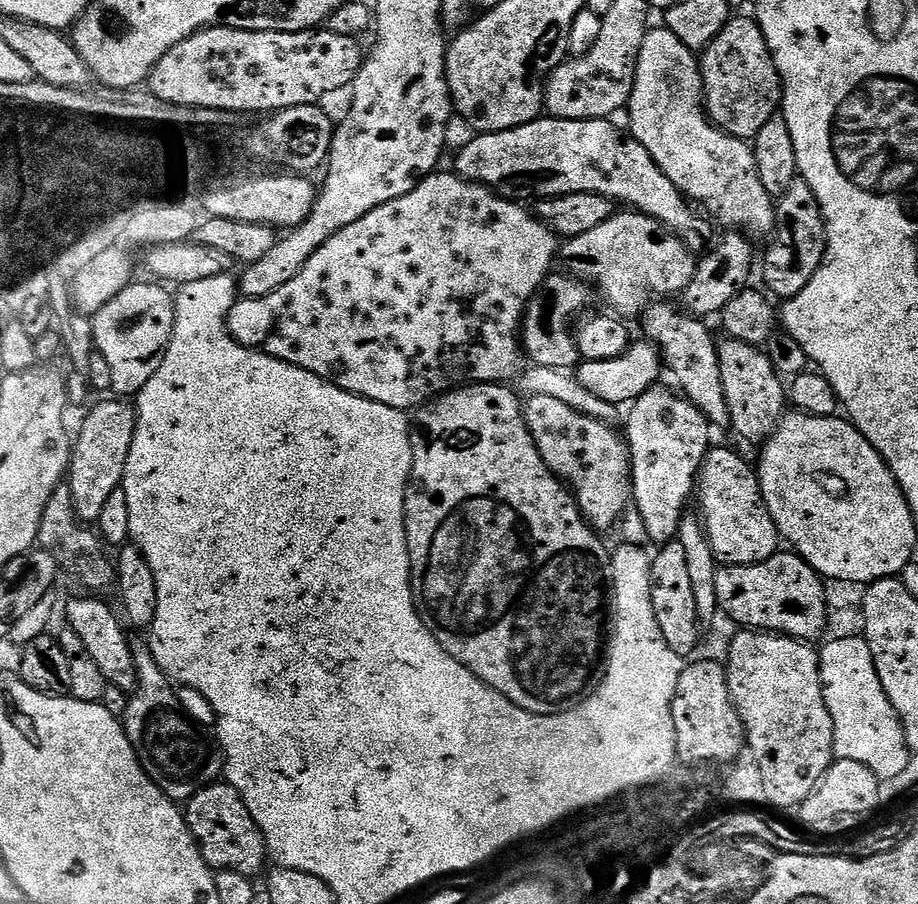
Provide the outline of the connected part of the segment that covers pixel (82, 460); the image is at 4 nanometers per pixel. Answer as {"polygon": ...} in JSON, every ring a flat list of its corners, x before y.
{"polygon":[[111,399,90,409,88,417,80,424,80,433,77,436,75,433,74,436,66,482,74,498,76,518,81,522,99,521,102,510,106,507,106,501,110,499,110,494,114,494,114,490,123,485,126,458,134,442,135,407,125,401]]}

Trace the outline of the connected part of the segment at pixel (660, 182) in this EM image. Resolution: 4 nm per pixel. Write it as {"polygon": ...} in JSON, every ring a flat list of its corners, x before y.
{"polygon":[[541,118,510,130,476,134,468,146,455,153,454,172,465,180,483,184,497,194,507,194,512,198,587,192,605,196,617,205,654,217,693,253,703,253,713,239,713,225,699,211,692,212,693,205,674,186,674,182,662,174,651,154,631,135,624,133,623,136,612,123,611,119]]}

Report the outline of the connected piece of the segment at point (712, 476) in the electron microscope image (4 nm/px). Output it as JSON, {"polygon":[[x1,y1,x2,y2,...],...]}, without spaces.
{"polygon":[[709,447,700,467,698,500,699,496,704,532,721,565,757,564,781,547,780,532,762,498,757,469,753,465,751,468,738,453]]}

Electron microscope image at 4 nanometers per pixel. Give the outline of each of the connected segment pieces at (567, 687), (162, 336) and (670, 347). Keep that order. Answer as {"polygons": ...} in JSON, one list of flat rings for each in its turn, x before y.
{"polygons":[[[493,382,454,388,443,396,428,401,415,416,410,424,412,473,404,499,404,521,410,550,412,597,416,603,416,613,420,615,430,634,434,634,442,650,446,650,446,654,450,654,459,664,466,666,466,670,486,682,486,686,498,690,498,694,510,698,510,702,530,714,557,716,581,695,579,692,587,686,596,659,599,656,601,659,602,656,602,641,606,636,606,589,610,584,609,549,604,549,604,544,600,541,603,540,601,533,584,519,576,505,576,497,560,483,557,476,552,475,546,462,542,462,542,454,538,454,538,446,534,446,534,438,524,421,521,397,511,387]],[[151,283,129,284,91,317,95,351,106,358,106,363,110,366,111,391,117,392,115,395,120,398,135,397,142,386,146,386,146,382,154,378,170,346,176,309,174,296,167,287]],[[658,300,651,303,641,313,643,336,660,351,661,361,672,372,685,398,693,403,707,418,709,425,727,431,732,427,729,407,726,406,722,386,719,347,716,338,710,334,701,319,670,305,669,301]]]}

